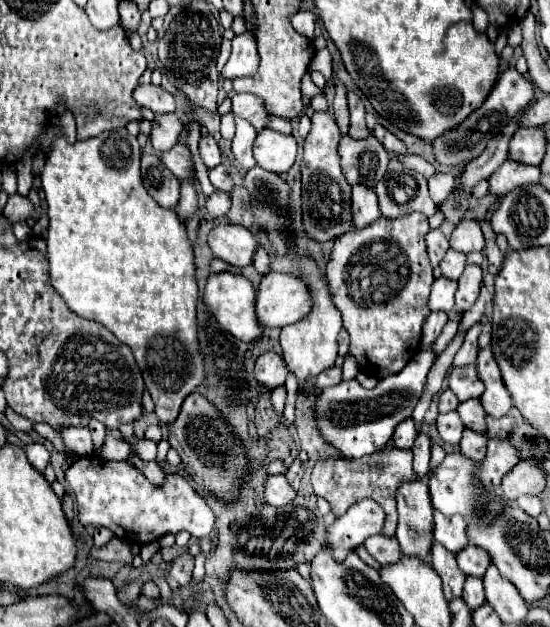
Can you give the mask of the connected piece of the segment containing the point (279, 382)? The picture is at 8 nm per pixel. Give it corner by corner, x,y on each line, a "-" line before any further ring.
265,352
255,360
255,382
263,390
275,390
285,384
287,368
277,352

